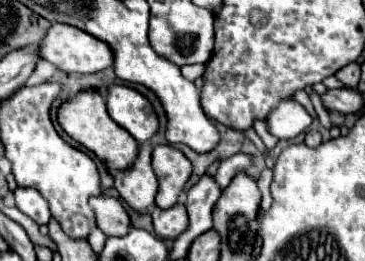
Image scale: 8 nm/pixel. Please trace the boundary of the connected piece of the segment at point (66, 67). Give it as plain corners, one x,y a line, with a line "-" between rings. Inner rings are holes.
52,23
50,31
46,31
42,43
40,43
40,57
52,65
56,65
64,73
98,73
114,63
112,49
106,47
100,39
80,31
78,27
64,25
64,23

